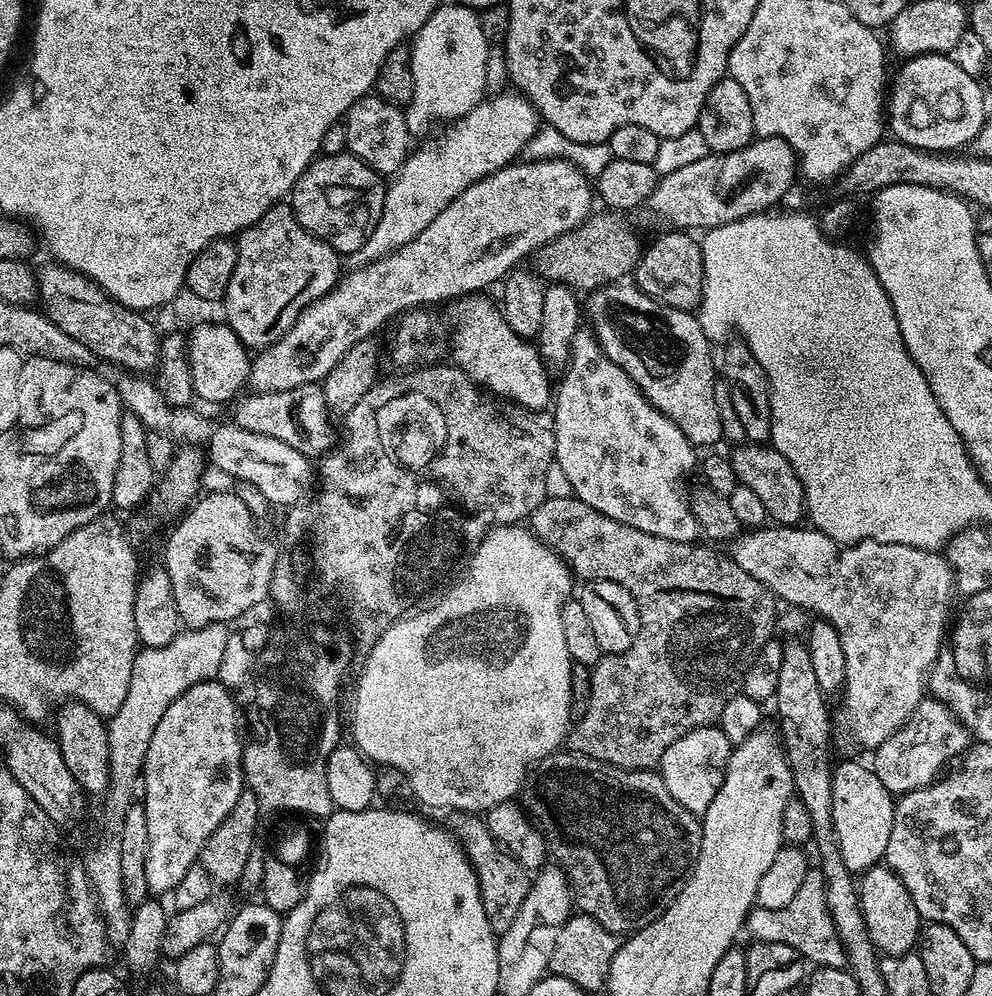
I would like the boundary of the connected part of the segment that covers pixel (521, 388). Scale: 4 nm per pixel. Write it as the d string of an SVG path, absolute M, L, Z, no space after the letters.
M495 307L472 308L461 318L460 324L461 328L452 336L452 348L456 351L455 367L501 401L515 402L525 410L544 410L549 407L550 374L539 351L516 335Z

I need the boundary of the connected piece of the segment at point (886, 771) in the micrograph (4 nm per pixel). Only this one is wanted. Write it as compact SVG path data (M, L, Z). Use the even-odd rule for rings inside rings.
M925 698L912 711L908 721L874 750L873 756L876 757L870 760L870 767L888 792L913 792L933 784L953 761L968 751L969 747L970 733L959 718L941 700Z

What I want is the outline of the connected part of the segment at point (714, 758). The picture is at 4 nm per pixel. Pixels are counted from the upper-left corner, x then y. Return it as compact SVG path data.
M718 726L711 728L695 728L690 730L674 746L662 754L658 765L658 773L668 785L669 792L676 802L687 812L702 814L714 802L714 794L724 781L724 772L728 768L728 759L734 745L726 738L726 734Z

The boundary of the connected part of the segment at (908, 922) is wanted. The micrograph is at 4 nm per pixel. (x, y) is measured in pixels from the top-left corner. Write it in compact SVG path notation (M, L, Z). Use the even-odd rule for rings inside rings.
M887 866L870 868L859 877L858 891L862 918L877 953L884 956L904 956L913 951L920 939L922 921L918 906L914 906L914 898L910 898L910 890L902 886L898 874L894 874Z

